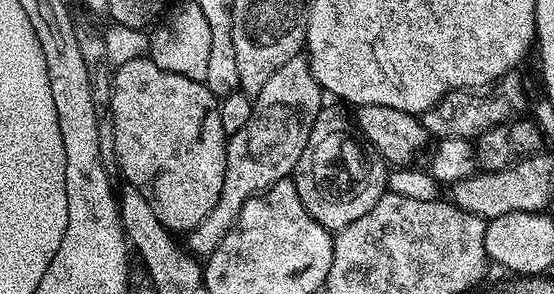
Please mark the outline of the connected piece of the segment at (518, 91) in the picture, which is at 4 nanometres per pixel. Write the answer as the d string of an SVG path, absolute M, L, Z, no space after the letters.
M513 70L500 77L487 90L457 90L448 92L430 110L422 113L422 123L429 137L445 140L446 138L462 138L475 141L486 130L515 120L521 115L524 107L529 107L528 96L524 93L524 80L519 71Z

